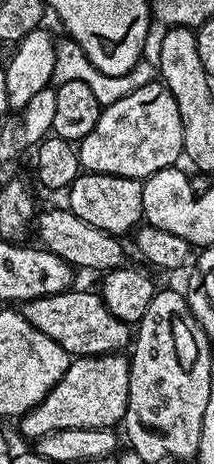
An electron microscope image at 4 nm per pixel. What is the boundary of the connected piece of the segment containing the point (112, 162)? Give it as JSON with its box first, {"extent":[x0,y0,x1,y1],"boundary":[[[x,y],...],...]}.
{"extent":[77,81,183,180],"boundary":[[[161,81],[141,85],[141,89],[133,89],[129,97],[121,97],[121,101],[113,101],[113,105],[100,110],[97,125],[89,129],[84,139],[78,140],[77,150],[80,168],[93,173],[109,173],[144,180],[161,169],[176,166],[183,155],[183,126],[177,101],[173,101],[173,93],[169,93],[169,89]]]}

